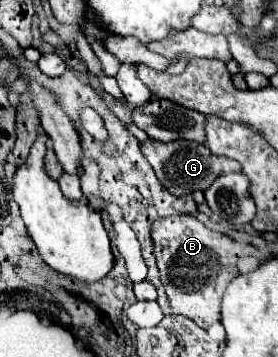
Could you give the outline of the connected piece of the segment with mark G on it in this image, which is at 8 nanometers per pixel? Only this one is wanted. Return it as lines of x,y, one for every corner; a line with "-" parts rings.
144,140
140,142
140,150
144,152
146,160
154,168
158,180
162,186
180,196
180,194
192,194
194,190
206,190
208,184
212,184
218,176
228,172
240,172
240,164
236,160
224,158
224,156
212,156
204,144
188,142
188,140
172,140
172,142
160,142
160,140

